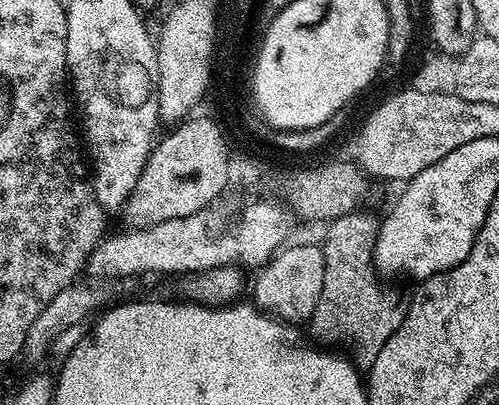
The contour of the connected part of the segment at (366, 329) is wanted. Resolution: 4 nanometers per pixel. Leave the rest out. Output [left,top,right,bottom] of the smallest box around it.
[307,210,411,366]

